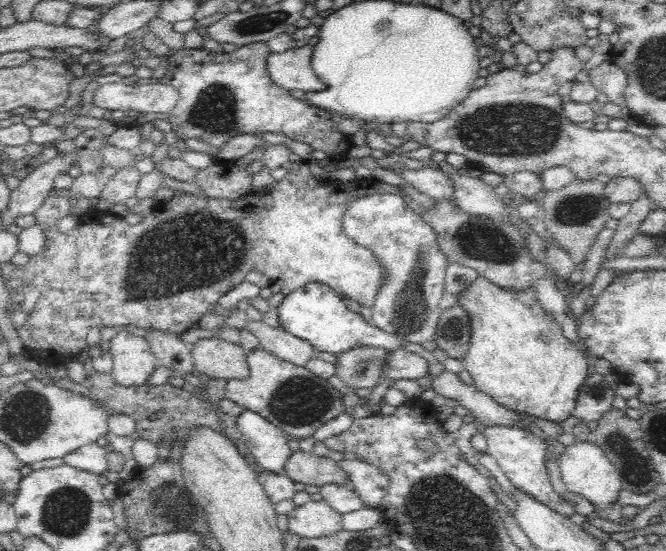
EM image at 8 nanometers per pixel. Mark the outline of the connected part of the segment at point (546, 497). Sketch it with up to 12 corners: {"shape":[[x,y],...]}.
{"shape":[[519,427],[483,430],[484,452],[511,484],[555,513],[575,514],[546,471],[547,444]]}

